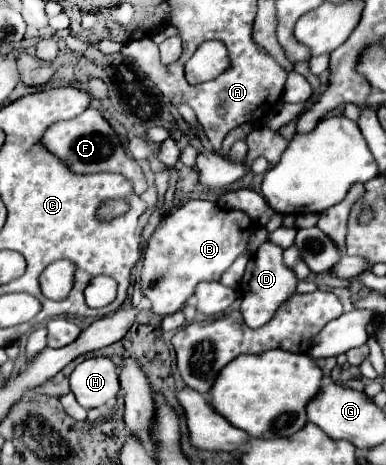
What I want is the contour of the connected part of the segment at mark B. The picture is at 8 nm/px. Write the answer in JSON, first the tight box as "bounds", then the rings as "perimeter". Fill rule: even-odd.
{"bounds":[140,201,254,315],"perimeter":[[[186,201],[164,215],[152,233],[140,269],[144,297],[150,299],[156,315],[170,315],[182,309],[200,281],[218,281],[220,275],[250,247],[254,223],[244,211],[220,209],[210,201]]]}

